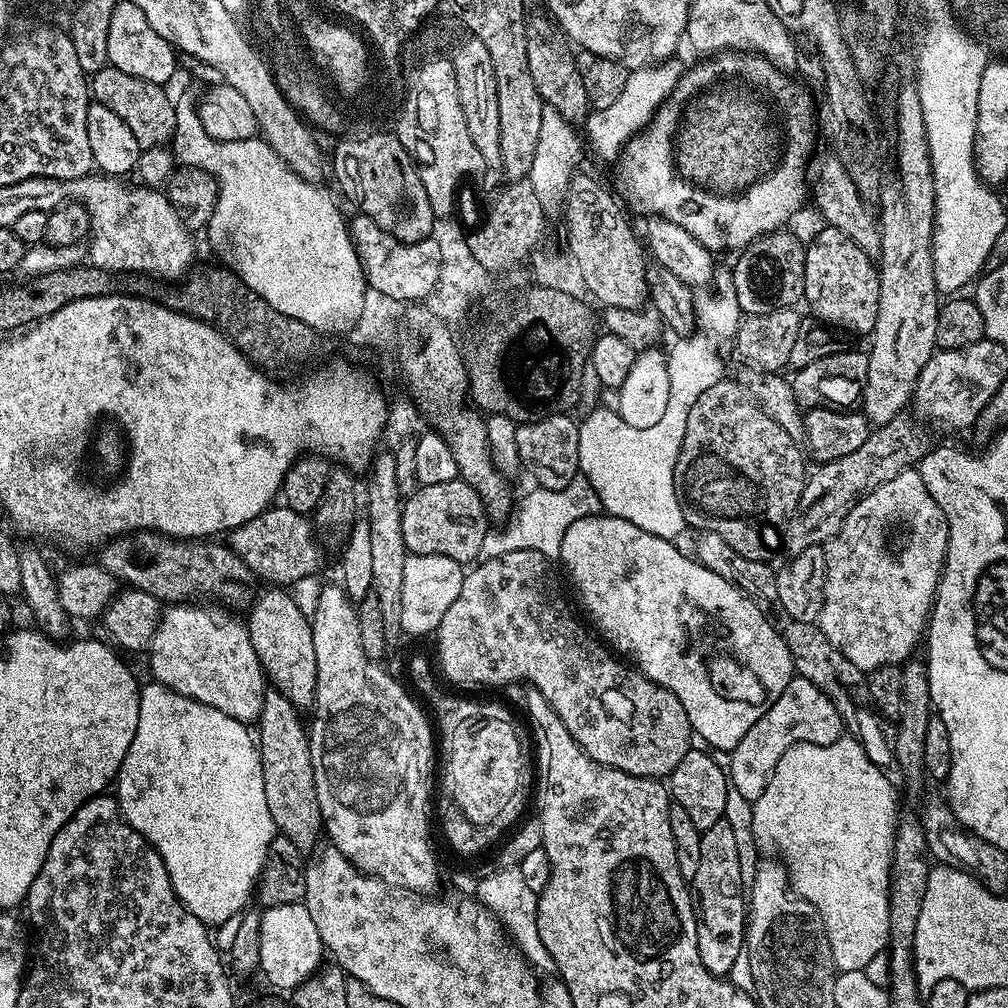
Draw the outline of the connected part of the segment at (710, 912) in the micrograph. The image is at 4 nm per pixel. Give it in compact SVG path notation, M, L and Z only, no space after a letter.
M726 819L714 822L714 826L700 833L702 862L690 882L696 910L698 930L698 958L712 976L721 978L731 973L734 962L746 948L746 925L749 905L746 903L746 882L742 878L741 863L738 862L737 841L734 830Z

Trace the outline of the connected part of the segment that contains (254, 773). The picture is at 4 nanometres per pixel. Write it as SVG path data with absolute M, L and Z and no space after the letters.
M148 682L140 688L140 709L138 710L138 730L134 730L134 742L130 742L130 750L126 750L126 758L122 762L120 772L114 778L114 799L120 805L120 813L125 822L138 834L142 834L158 850L162 862L166 866L166 874L170 874L170 882L174 886L174 894L184 904L184 909L194 918L209 926L235 921L240 913L249 907L248 899L254 896L256 880L260 877L262 862L266 862L266 850L272 837L277 835L276 824L270 818L270 806L266 806L266 786L262 786L262 762L257 741L250 733L249 725L238 722L222 710L214 710L214 706L206 706L202 702L192 700L155 682Z

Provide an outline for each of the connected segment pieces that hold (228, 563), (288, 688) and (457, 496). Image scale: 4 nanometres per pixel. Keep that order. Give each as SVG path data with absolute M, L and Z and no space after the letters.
M133 532L126 536L113 536L105 544L99 545L98 563L117 582L124 583L125 580L125 585L150 594L161 602L188 602L199 597L196 595L201 592L204 596L213 596L216 599L213 601L227 606L229 609L240 608L244 603L245 607L254 596L254 591L252 592L254 577L242 562L242 558L238 558L227 543L216 543L220 542L212 538L173 538L164 536L161 532Z
M268 586L265 589L250 604L252 613L246 619L250 642L254 642L267 683L281 692L297 710L311 709L315 705L317 686L312 623L302 614L299 603L284 593L287 591L283 587Z
M459 478L437 482L435 486L420 486L403 501L401 510L402 537L411 555L438 554L454 558L468 566L479 561L482 540L490 529L488 511L474 486Z

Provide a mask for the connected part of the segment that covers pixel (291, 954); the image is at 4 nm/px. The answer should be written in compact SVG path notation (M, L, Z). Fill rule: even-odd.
M304 903L287 904L265 908L260 912L262 918L262 954L259 971L276 988L291 990L306 982L321 967L325 959L326 949L318 934L318 926L314 926L314 918L310 918L310 910Z

